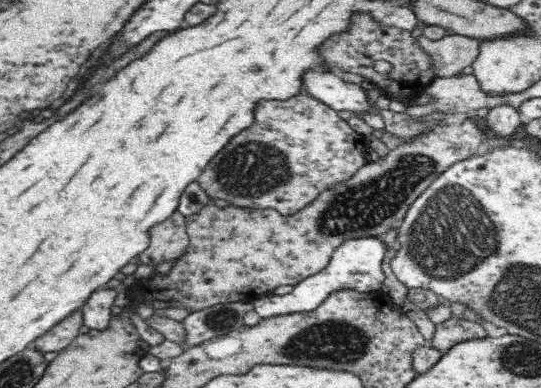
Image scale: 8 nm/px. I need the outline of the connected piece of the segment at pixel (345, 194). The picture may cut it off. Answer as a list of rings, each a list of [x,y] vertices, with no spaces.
[[[468,117],[463,121],[462,125],[437,125],[437,127],[430,131],[424,136],[418,136],[416,139],[410,139],[410,141],[401,141],[399,144],[389,153],[383,157],[379,158],[377,162],[367,162],[364,167],[360,167],[356,173],[348,181],[340,181],[336,185],[332,185],[330,189],[322,191],[321,195],[305,209],[298,211],[294,215],[280,215],[278,211],[272,209],[266,210],[250,210],[250,208],[242,208],[232,206],[220,208],[212,203],[202,207],[198,213],[185,216],[185,222],[187,225],[187,234],[189,235],[189,246],[187,250],[177,259],[177,262],[172,266],[170,272],[165,276],[156,274],[154,272],[147,279],[140,280],[134,289],[129,289],[130,293],[130,307],[136,313],[136,305],[138,302],[148,302],[150,306],[154,309],[164,309],[165,307],[189,307],[191,312],[200,311],[201,309],[206,309],[207,307],[212,307],[213,305],[218,305],[219,303],[234,303],[234,302],[252,302],[258,298],[265,295],[268,291],[274,290],[279,285],[293,285],[300,283],[303,279],[318,273],[321,269],[324,269],[330,258],[332,257],[333,251],[346,239],[358,238],[362,239],[370,236],[379,236],[382,233],[389,231],[390,229],[396,227],[397,224],[405,217],[407,211],[412,204],[423,191],[426,191],[427,187],[440,175],[443,171],[446,171],[450,165],[458,163],[475,153],[478,153],[480,149],[480,143],[485,143],[485,138],[490,134],[484,127],[482,121],[478,118]]]

